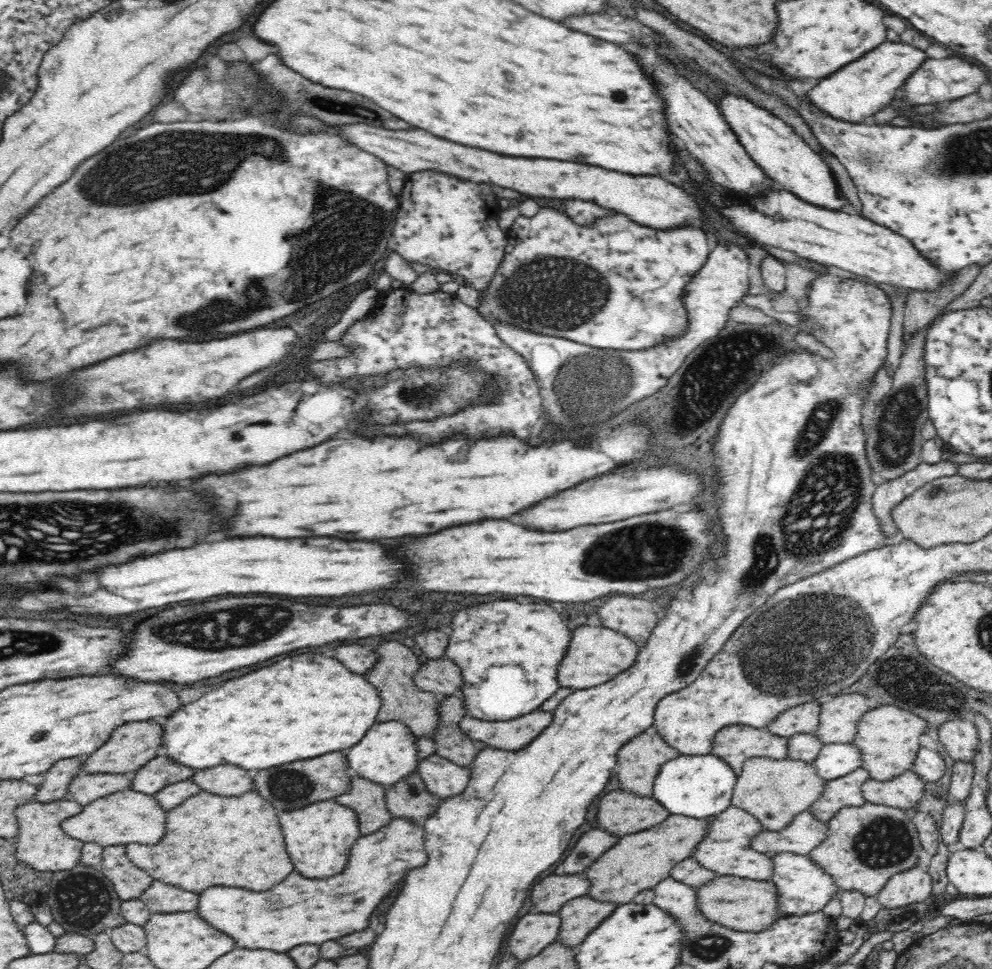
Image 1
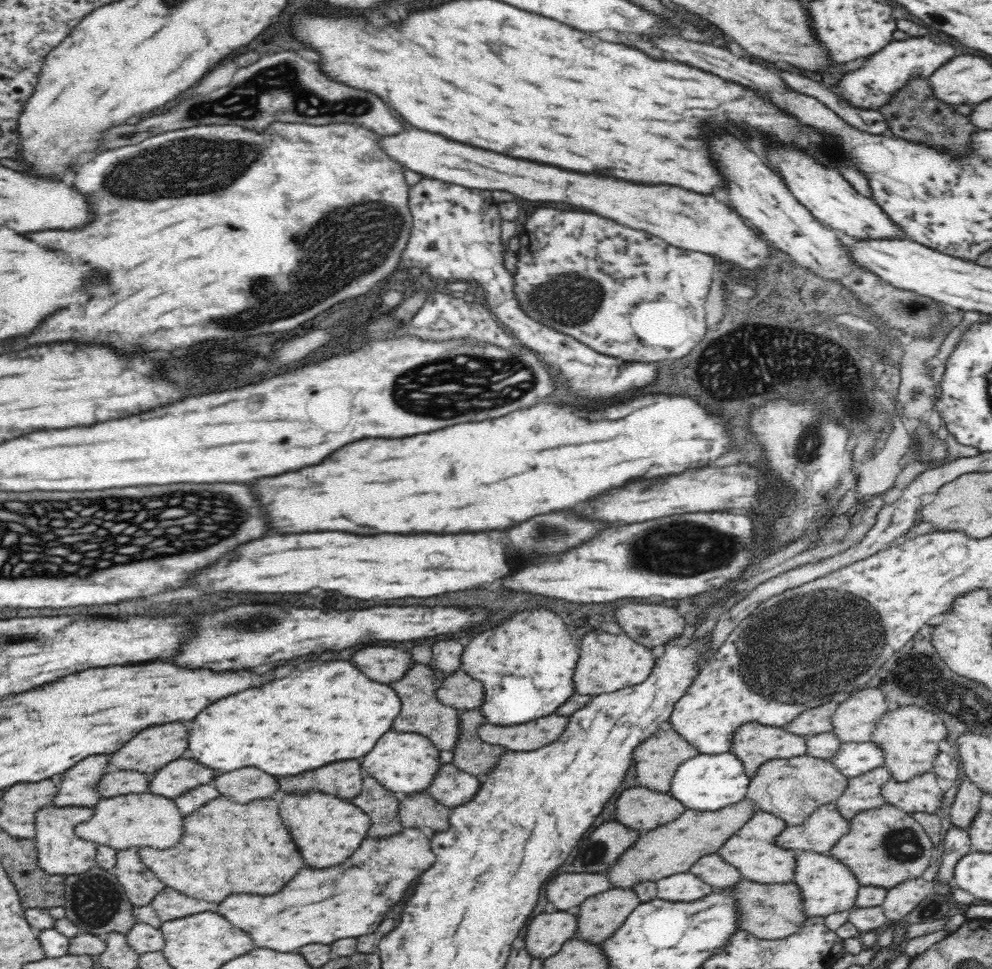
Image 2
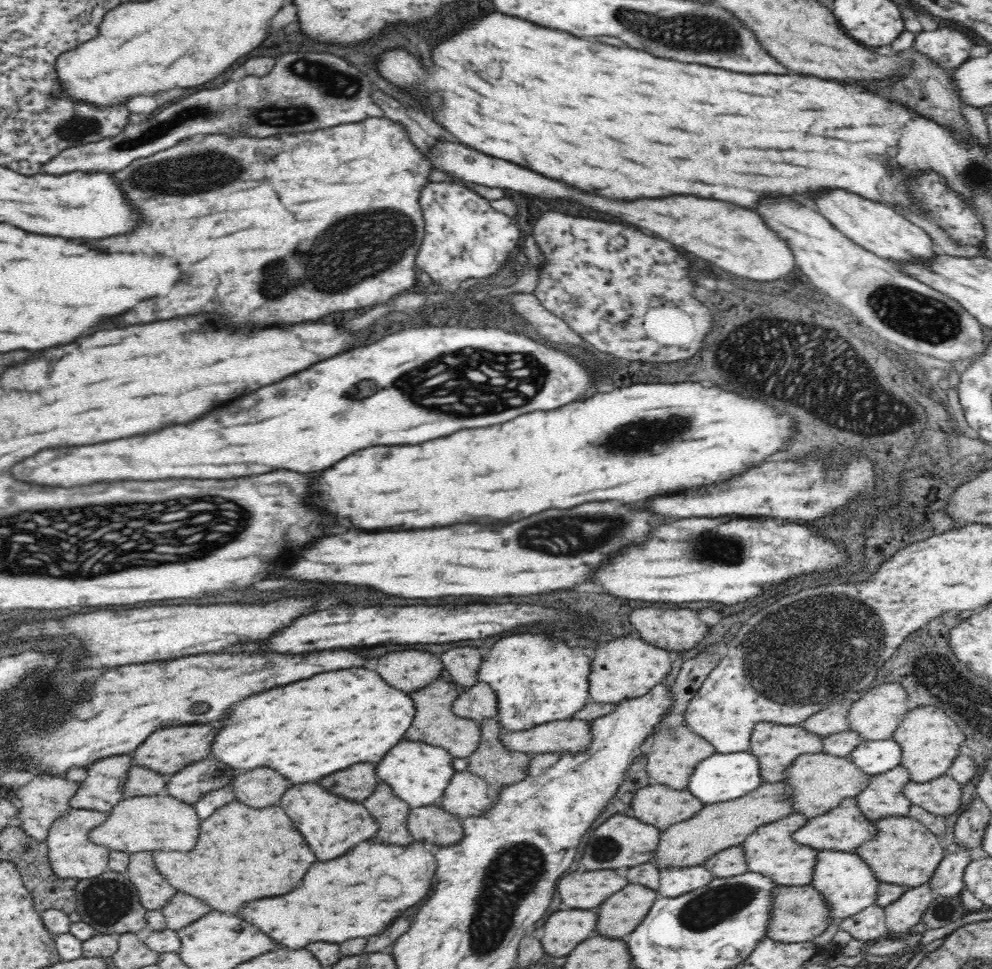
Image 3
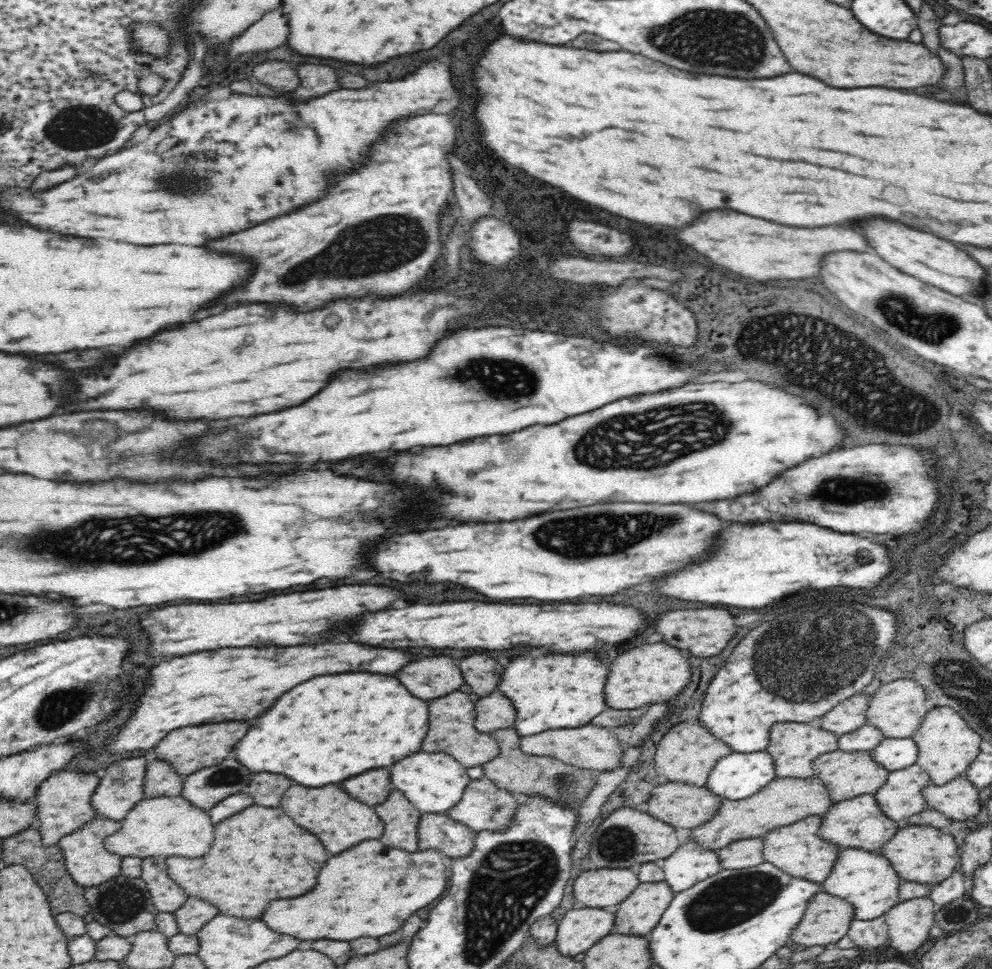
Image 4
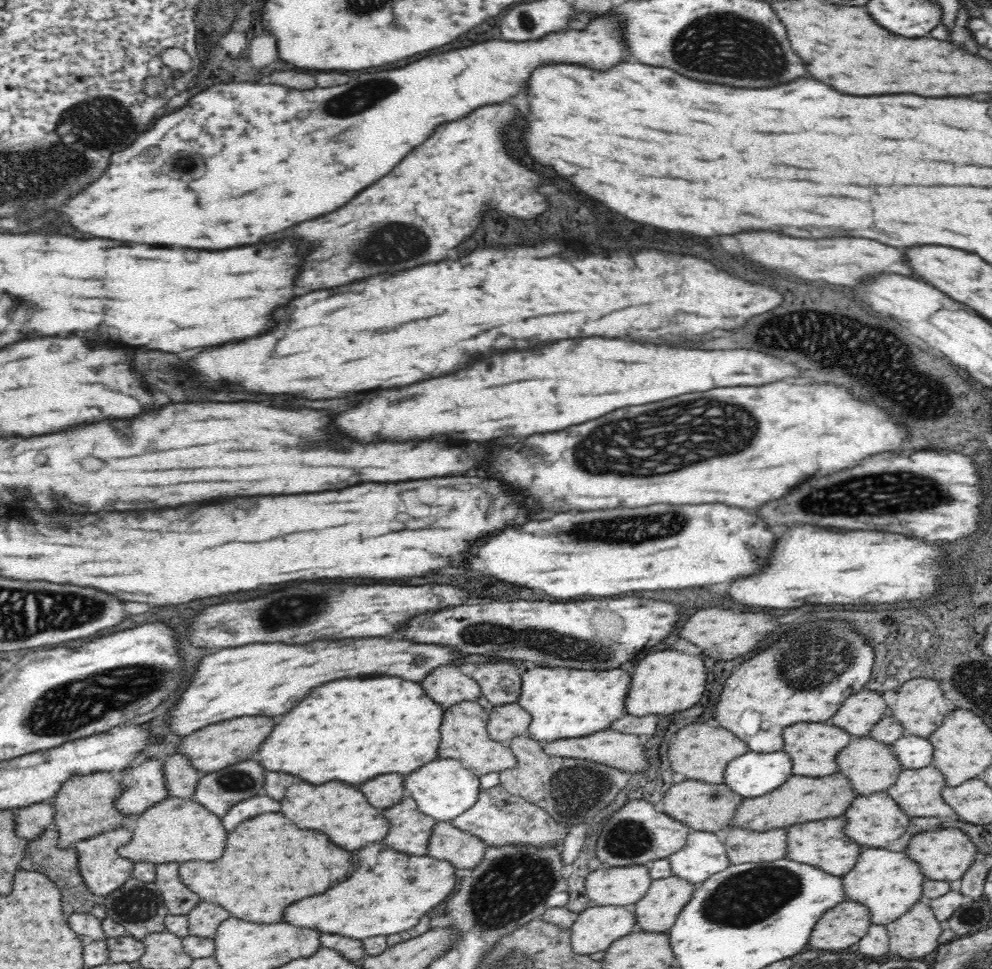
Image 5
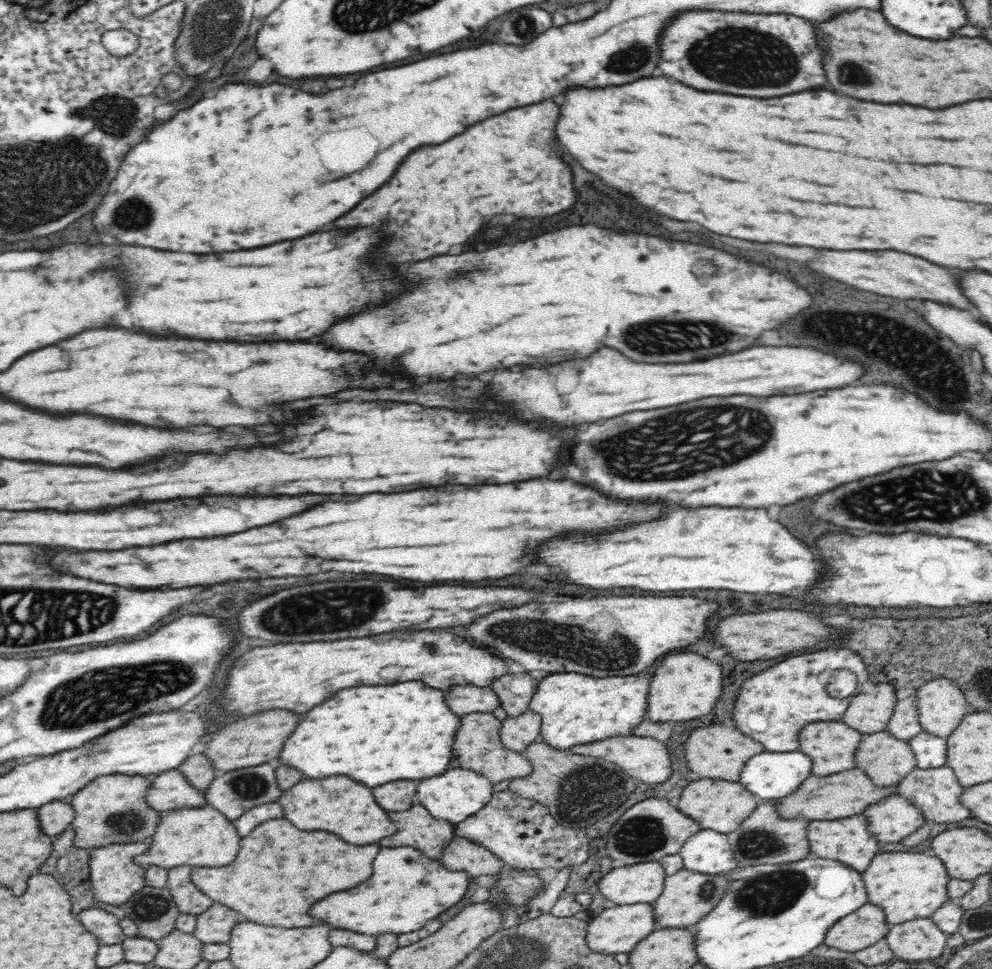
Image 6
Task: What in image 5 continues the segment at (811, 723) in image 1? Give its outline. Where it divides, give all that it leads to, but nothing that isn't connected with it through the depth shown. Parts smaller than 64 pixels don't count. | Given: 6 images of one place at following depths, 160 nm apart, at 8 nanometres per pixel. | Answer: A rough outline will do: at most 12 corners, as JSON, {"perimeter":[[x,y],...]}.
{"perimeter":[[882,693],[846,698],[830,723],[853,737],[869,735],[887,714]]}

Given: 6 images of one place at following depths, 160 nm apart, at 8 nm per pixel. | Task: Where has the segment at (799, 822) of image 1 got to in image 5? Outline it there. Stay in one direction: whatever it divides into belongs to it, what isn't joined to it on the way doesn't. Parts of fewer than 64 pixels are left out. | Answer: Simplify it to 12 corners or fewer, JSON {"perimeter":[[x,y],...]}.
{"perimeter":[[886,791],[856,797],[845,817],[854,842],[883,848],[911,821]]}

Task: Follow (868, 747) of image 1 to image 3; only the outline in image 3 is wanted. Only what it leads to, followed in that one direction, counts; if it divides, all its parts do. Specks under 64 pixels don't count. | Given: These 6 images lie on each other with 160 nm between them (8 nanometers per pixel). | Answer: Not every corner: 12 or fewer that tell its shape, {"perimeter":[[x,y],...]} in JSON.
{"perimeter":[[942,709],[910,710],[893,739],[913,782],[947,774],[965,734]]}

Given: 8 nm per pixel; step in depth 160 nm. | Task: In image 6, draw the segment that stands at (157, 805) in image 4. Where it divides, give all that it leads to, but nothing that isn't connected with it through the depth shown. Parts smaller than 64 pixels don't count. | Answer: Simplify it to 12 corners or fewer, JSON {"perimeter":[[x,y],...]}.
{"perimeter":[[210,806],[164,812],[136,862],[228,866],[233,821]]}

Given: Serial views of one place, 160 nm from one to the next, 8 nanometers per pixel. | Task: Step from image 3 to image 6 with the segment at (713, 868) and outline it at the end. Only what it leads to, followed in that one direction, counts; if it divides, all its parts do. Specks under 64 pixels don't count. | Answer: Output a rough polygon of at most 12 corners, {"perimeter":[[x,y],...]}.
{"perimeter":[[760,801],[728,833],[737,864],[758,866],[812,856],[807,818]]}

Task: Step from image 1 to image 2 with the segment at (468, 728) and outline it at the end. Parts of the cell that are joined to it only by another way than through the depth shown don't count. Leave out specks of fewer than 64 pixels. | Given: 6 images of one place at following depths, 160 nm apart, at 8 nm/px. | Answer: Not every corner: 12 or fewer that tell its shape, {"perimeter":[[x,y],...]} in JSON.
{"perimeter":[[552,714],[523,725],[484,723],[488,744],[524,752],[563,736],[570,718]]}

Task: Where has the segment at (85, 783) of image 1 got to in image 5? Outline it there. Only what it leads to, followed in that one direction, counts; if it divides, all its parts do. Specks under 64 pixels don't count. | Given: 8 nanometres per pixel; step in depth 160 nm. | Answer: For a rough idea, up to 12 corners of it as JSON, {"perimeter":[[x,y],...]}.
{"perimeter":[[182,753],[163,760],[171,796],[188,798],[206,776]]}

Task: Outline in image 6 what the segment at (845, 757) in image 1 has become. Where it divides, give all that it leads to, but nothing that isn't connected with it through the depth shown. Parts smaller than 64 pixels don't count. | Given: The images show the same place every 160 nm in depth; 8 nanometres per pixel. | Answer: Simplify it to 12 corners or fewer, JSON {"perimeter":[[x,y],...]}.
{"perimeter":[[922,731],[909,740],[918,768],[948,762],[947,738]]}

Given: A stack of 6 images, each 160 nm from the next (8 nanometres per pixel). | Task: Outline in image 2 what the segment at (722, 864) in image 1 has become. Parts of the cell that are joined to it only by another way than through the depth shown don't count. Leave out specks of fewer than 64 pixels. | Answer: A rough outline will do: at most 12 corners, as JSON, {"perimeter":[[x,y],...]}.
{"perimeter":[[758,811],[719,850],[760,884],[795,882],[787,822]]}

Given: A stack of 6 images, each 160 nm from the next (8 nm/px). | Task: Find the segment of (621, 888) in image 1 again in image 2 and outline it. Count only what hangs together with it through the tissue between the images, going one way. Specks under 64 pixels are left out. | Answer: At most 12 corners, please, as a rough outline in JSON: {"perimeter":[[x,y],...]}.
{"perimeter":[[747,798],[686,809],[642,832],[608,870],[616,888],[657,881],[720,847],[758,811]]}

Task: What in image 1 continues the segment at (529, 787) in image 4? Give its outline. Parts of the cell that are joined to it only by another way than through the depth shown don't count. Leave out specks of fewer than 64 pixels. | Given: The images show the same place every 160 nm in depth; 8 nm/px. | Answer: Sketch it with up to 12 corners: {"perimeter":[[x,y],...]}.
{"perimeter":[[442,697],[436,754],[471,767],[488,745],[460,728],[468,716],[462,697]]}

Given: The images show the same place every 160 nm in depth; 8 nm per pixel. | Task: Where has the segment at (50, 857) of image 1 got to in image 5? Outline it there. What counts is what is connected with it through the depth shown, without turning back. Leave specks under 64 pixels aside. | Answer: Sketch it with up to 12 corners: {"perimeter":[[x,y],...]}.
{"perimeter":[[117,828],[75,844],[85,886],[107,897],[133,876],[119,855],[133,832]]}

